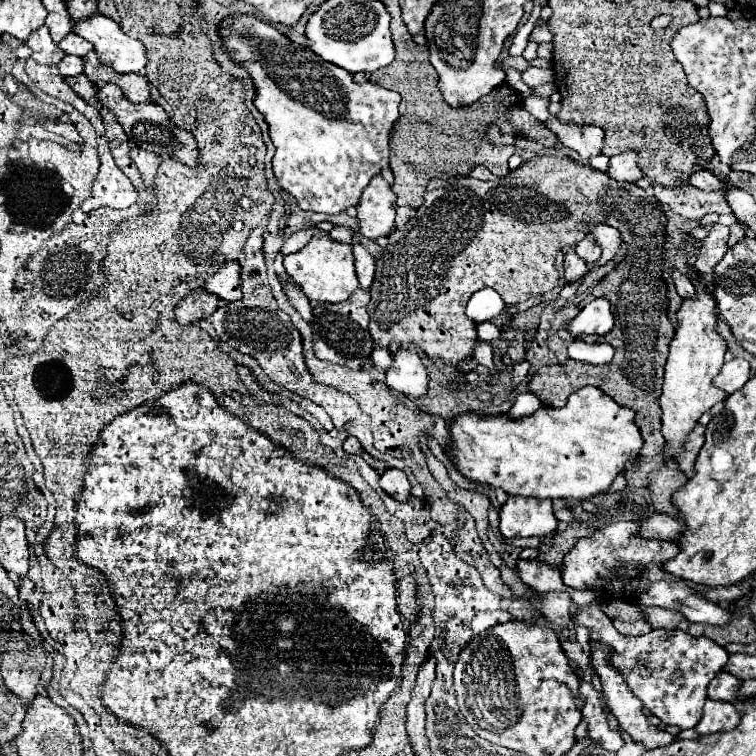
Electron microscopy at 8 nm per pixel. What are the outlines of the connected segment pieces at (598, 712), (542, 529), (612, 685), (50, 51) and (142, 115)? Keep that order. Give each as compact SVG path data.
M581 681L581 695L587 697L587 703L583 707L583 717L587 719L587 731L589 739L599 743L607 751L619 751L623 747L621 735L609 725L607 715L601 707L601 693L593 689L593 685Z
M509 495L499 511L499 531L503 537L547 537L555 533L557 519L551 501Z
M589 641L591 645L591 665L595 669L595 673L599 675L601 683L603 683L603 697L605 697L605 703L607 707L613 711L617 723L619 723L619 729L623 733L627 733L635 743L641 743L645 749L655 749L655 747L665 747L669 743L675 741L675 737L671 733L667 733L665 729L659 729L659 727L653 727L643 711L643 705L641 701L633 695L633 691L629 691L629 687L625 685L625 679L621 677L621 673L617 669L613 669L611 665L611 655L613 655L613 649L609 649L607 645L603 643L597 643L597 641Z
M45 25L29 35L27 45L33 51L31 57L43 65L57 65L65 57L65 53L61 53L61 49L49 37L49 29L45 29Z
M113 83L103 85L101 89L97 89L97 99L115 113L115 117L117 117L119 125L123 127L125 135L131 141L135 141L141 149L151 151L151 153L157 153L157 155L165 155L165 157L177 157L179 161L183 161L189 167L191 165L197 165L197 143L195 143L193 133L175 127L171 123L171 119L167 117L167 113L159 105L155 105L155 103L133 105L133 103L129 103L123 97L121 89L117 85L113 85Z

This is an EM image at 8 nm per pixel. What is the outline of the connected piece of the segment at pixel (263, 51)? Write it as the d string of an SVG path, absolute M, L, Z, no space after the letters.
M229 15L221 21L219 33L231 61L247 69L255 85L253 103L263 113L269 125L269 137L277 149L273 157L273 175L279 187L291 193L305 211L341 213L347 207L355 207L369 181L383 169L389 169L389 133L399 117L399 93L381 89L369 81L355 83L351 73L337 69L337 65L329 65L311 49L293 43L255 15Z

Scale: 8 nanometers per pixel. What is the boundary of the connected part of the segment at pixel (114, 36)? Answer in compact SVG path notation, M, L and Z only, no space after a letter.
M99 13L81 19L73 25L73 33L87 39L103 65L113 67L117 73L143 73L147 59L141 41L131 39L121 31L121 27Z

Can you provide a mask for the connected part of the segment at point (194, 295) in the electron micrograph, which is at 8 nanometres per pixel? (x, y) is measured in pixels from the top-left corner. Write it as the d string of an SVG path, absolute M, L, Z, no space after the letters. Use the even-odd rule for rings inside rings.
M193 289L185 295L185 299L179 301L175 309L175 319L179 325L191 325L199 319L205 319L217 309L217 297L207 293L205 289Z

